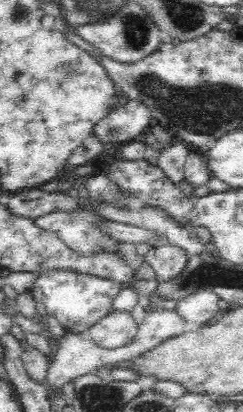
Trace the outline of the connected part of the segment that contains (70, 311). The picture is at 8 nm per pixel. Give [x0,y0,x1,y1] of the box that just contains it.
[30,270,123,333]

